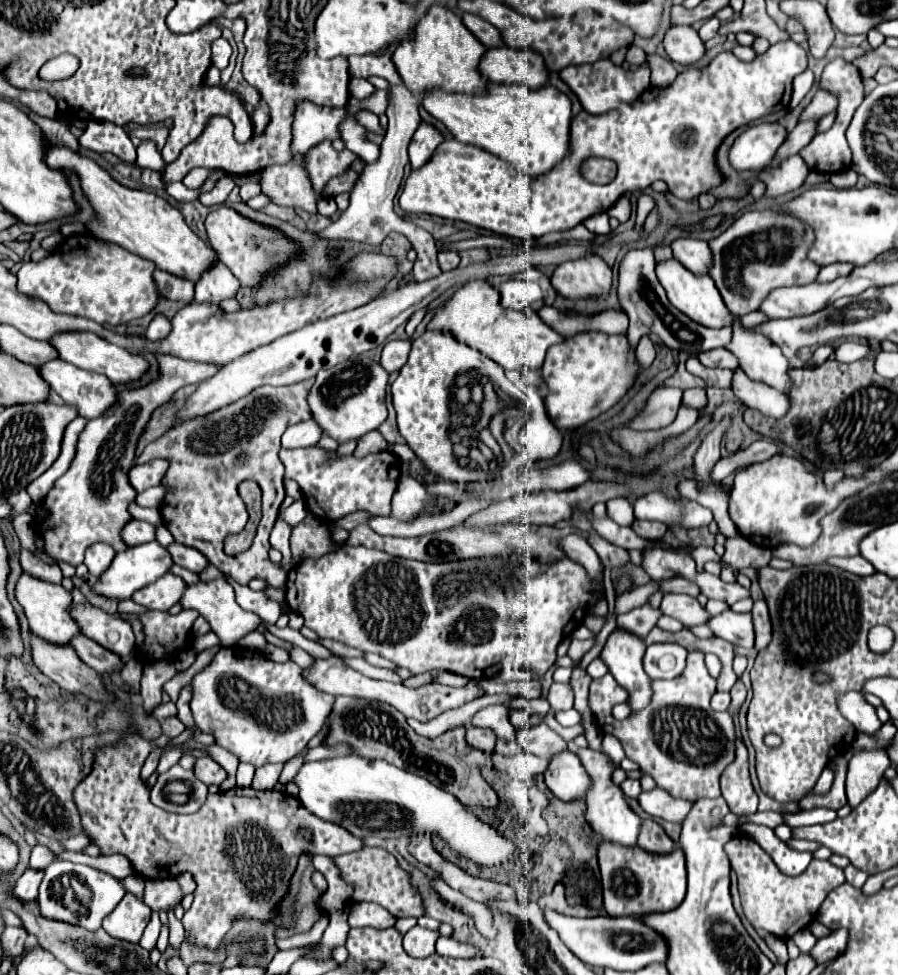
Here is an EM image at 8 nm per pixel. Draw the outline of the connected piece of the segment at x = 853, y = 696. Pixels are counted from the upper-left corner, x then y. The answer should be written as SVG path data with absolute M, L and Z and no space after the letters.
M862 692L836 694L836 700L838 700L838 710L842 712L842 716L848 718L858 732L874 734L876 730L880 730L882 724L876 716L876 710L864 700Z

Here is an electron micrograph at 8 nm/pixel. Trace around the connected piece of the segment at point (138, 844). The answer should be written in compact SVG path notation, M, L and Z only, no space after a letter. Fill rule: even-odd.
M134 730L124 732L120 742L116 742L112 746L98 748L94 752L92 770L74 788L72 800L78 808L84 834L92 840L94 846L100 848L102 856L108 856L108 854L126 856L130 860L134 872L144 880L158 880L158 878L162 878L162 872L170 878L176 878L184 872L192 874L192 878L196 882L194 902L182 919L186 940L190 944L216 952L222 938L234 926L236 920L240 920L240 918L252 920L254 918L262 924L272 922L278 916L278 906L284 900L284 896L288 894L292 874L294 874L298 860L304 852L342 854L342 856L336 856L334 860L336 860L338 868L342 868L344 878L352 884L366 886L366 888L354 886L356 888L354 890L356 902L372 900L372 902L380 904L382 908L386 908L394 918L410 918L410 916L420 918L420 916L424 916L422 900L420 900L418 892L414 890L414 886L410 884L408 874L406 874L406 878L402 878L402 876L368 876L368 872L360 872L362 876L354 878L356 876L354 864L358 860L358 854L346 854L346 852L362 848L362 840L356 836L350 836L350 832L346 832L344 828L338 828L338 824L326 824L324 820L310 816L306 812L306 808L302 808L302 804L298 804L296 798L292 798L284 792L276 792L276 790L258 792L254 788L232 788L228 792L210 794L208 800L204 802L204 806L196 814L190 814L190 816L170 814L170 812L164 812L162 808L154 806L150 802L150 788L140 778L142 764L148 758L150 750L152 750L152 744L148 740L144 740L140 734L136 734ZM302 828L312 832L310 840L300 836L298 830L302 830Z

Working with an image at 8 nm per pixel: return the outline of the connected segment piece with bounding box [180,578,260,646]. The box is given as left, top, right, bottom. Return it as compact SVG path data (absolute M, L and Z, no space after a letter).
M216 578L216 580L210 580L210 582L198 580L196 584L188 584L182 592L180 604L182 604L182 608L198 610L210 622L212 630L218 634L218 638L222 640L222 646L236 644L242 636L246 636L248 632L252 632L260 626L260 618L256 614L246 612L238 606L238 602L234 600L234 590L224 578Z

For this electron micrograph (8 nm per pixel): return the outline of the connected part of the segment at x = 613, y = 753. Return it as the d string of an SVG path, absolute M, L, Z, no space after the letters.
M604 736L602 740L602 752L616 764L620 764L624 760L624 752L622 752L622 744L618 744L618 740L614 740L612 736Z

